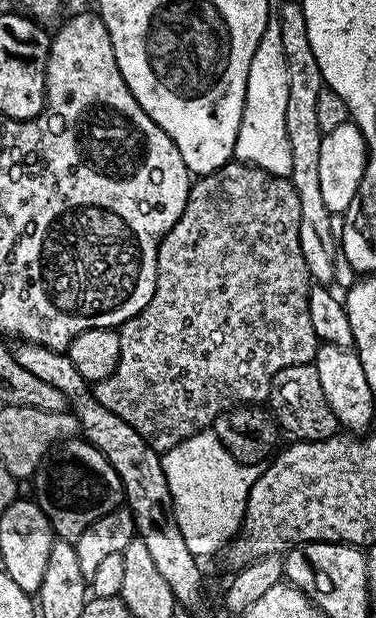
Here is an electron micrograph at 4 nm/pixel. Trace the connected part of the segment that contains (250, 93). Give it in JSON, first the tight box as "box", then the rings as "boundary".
{"box":[234,19,293,175],"boundary":[[[271,19],[265,27],[265,35],[261,35],[261,43],[257,43],[257,51],[253,51],[253,63],[249,63],[234,160],[256,165],[272,175],[291,169],[293,155],[289,151],[289,134],[285,132],[285,106],[288,103],[289,71],[285,67],[285,51],[281,51],[281,31],[278,20]]]}

